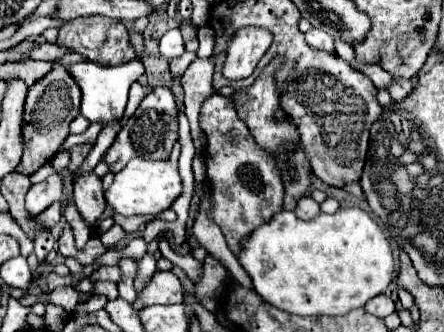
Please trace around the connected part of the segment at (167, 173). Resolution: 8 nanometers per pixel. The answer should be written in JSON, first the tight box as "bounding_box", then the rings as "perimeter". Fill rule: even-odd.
{"bounding_box":[104,142,182,216],"perimeter":[[[180,142],[174,144],[172,156],[166,162],[150,162],[150,160],[130,160],[126,168],[122,168],[116,176],[112,186],[106,190],[104,198],[106,204],[114,208],[118,214],[138,214],[138,216],[148,216],[148,214],[158,214],[182,194],[182,182],[178,174],[178,156],[180,156]]]}

